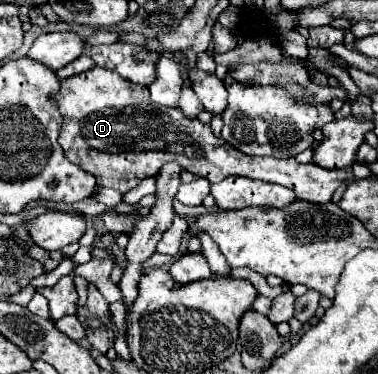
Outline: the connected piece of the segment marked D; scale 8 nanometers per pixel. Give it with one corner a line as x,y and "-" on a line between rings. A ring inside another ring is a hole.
94,67
64,79
56,103
64,119
58,143
68,161
92,173
98,187
112,187
120,193
128,193
142,179
154,177
168,161
180,163
186,171
210,183
218,183
230,175
278,183
292,189
298,199
310,203
328,203
340,185
354,181
346,169
326,171
314,163
302,165
296,159
244,155
224,139
216,139
208,125
198,119
186,119
178,107
156,107
146,87
128,83
108,69

